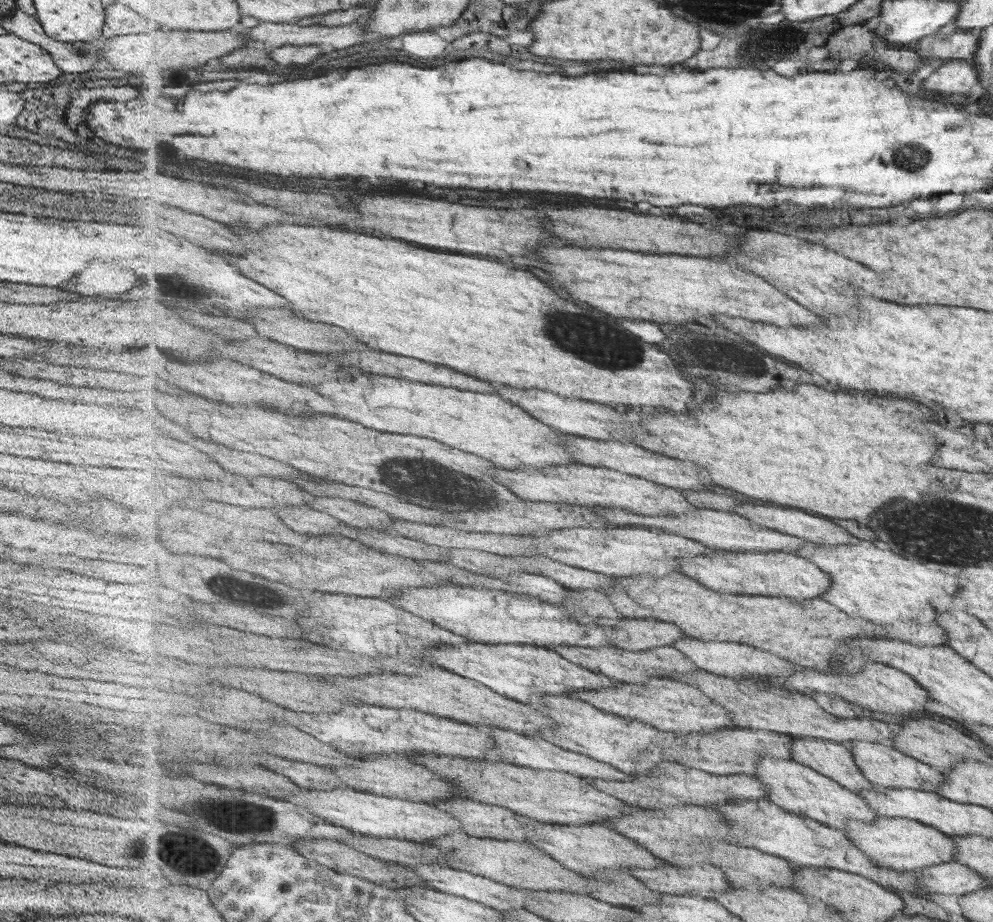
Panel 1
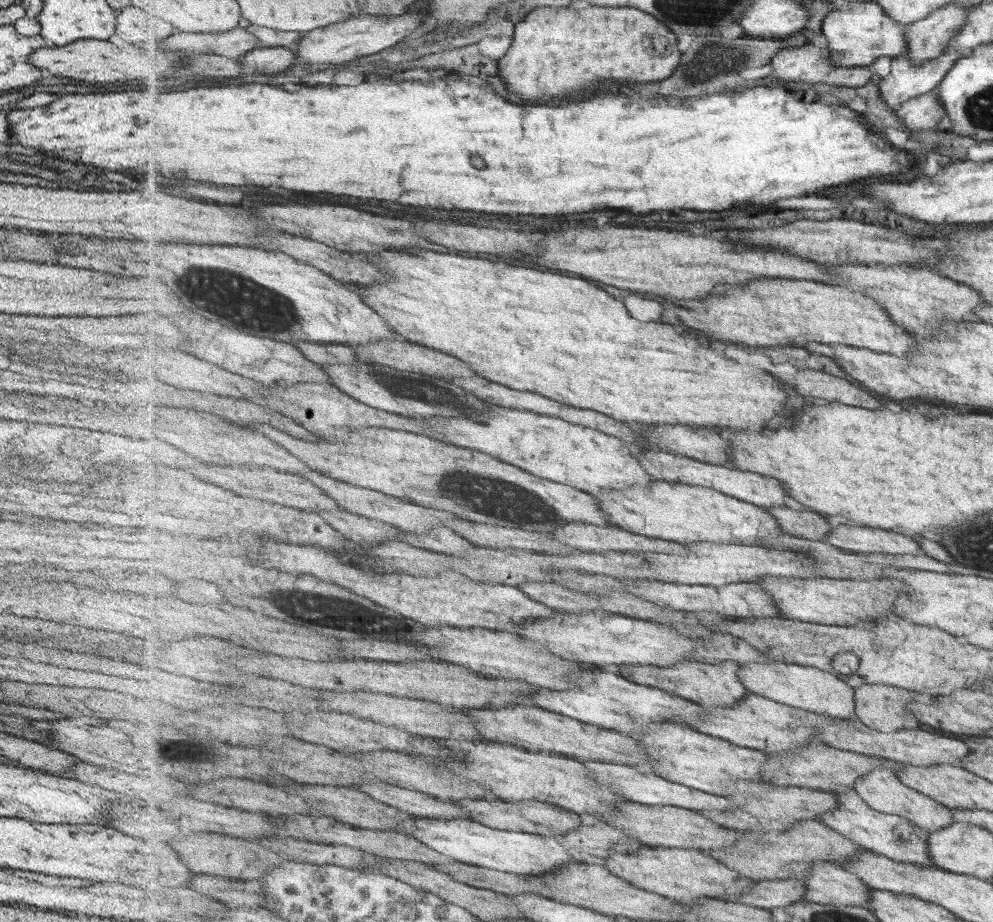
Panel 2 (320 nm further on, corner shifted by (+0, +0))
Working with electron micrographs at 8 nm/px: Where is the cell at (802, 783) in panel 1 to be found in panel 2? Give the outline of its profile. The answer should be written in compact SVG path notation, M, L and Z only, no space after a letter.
M856 790L840 791L834 796L838 800L838 808L822 814L817 818L819 822L829 825L853 842L877 854L887 855L899 862L935 866L928 847L928 832L925 829L905 817L875 810Z

